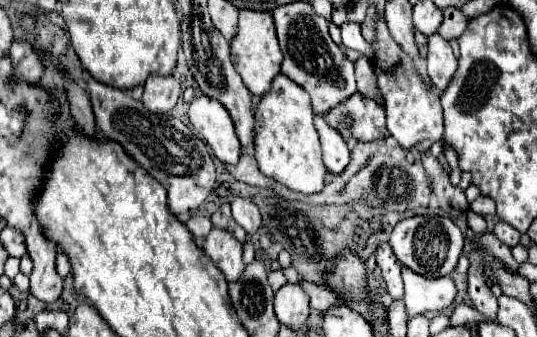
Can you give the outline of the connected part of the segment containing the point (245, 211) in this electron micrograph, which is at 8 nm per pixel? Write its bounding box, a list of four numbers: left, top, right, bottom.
[231,199,261,237]

